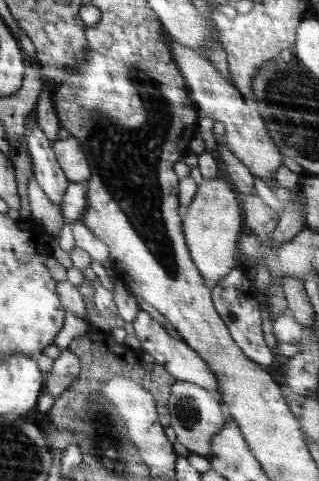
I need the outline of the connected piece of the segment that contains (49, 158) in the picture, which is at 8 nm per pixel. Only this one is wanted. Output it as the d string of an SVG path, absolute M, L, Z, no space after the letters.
M34 111L27 115L24 139L30 151L33 176L50 201L61 211L62 196L69 184L69 179L57 162L52 143L36 123Z

